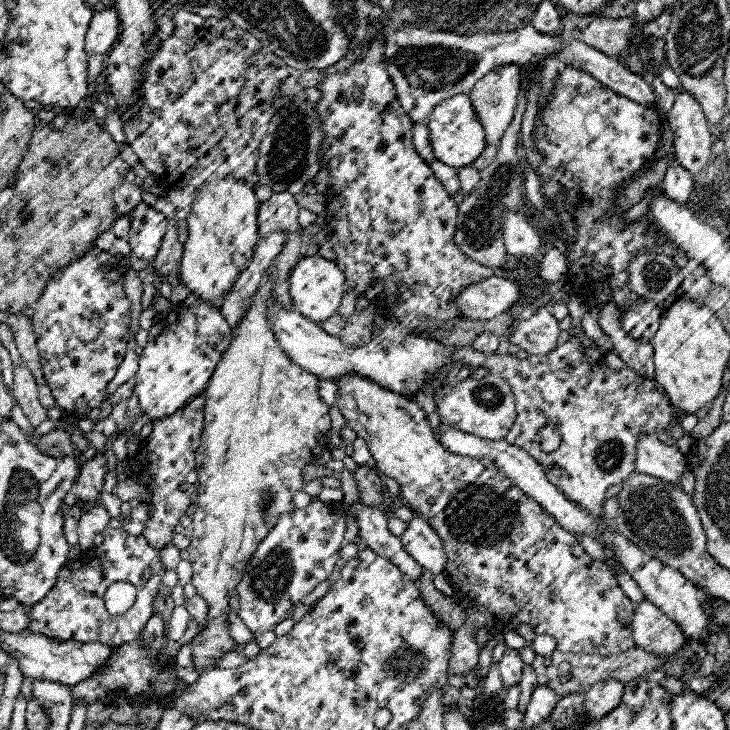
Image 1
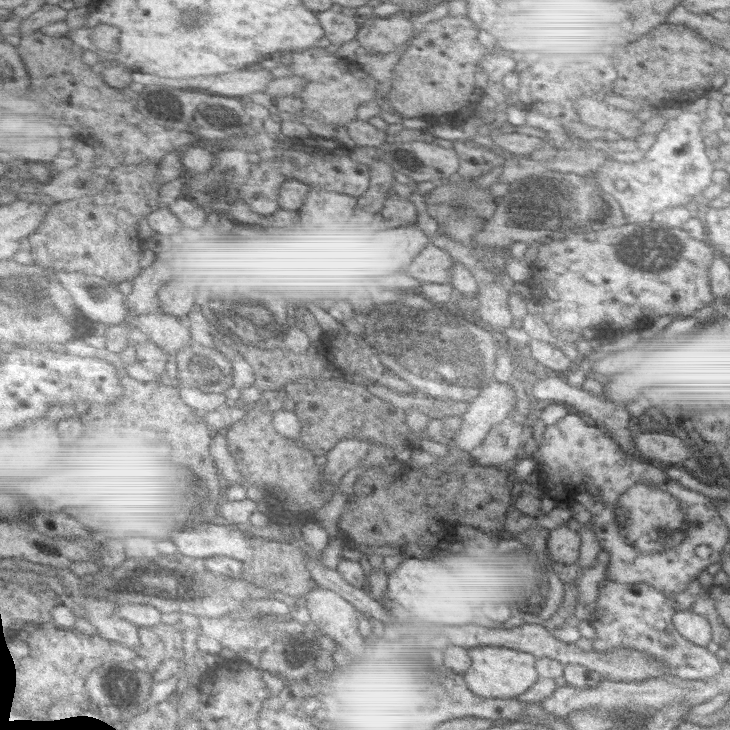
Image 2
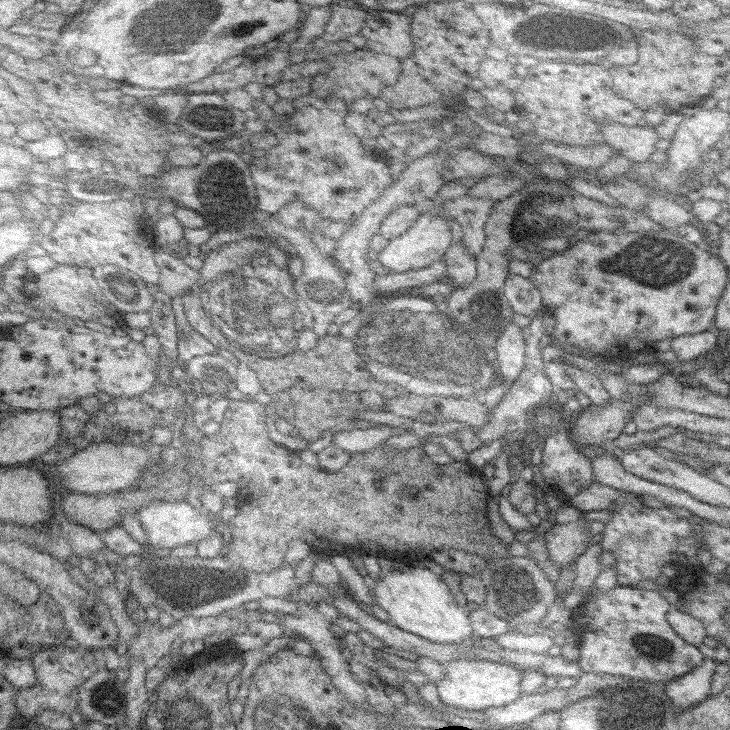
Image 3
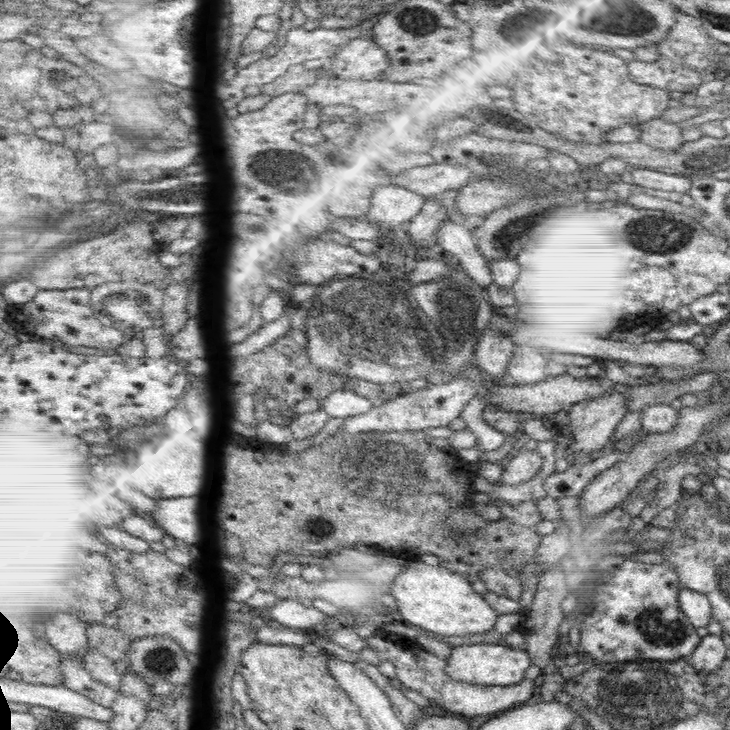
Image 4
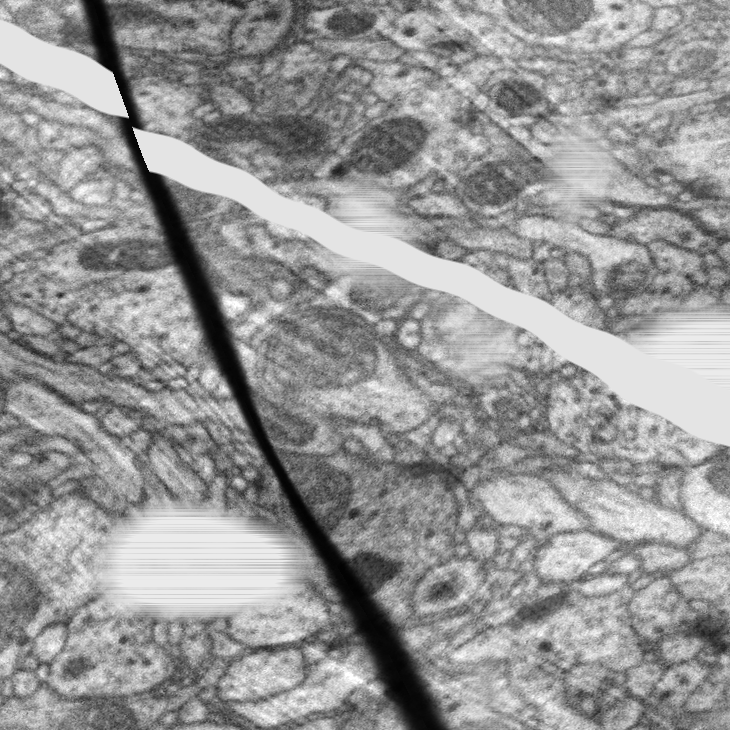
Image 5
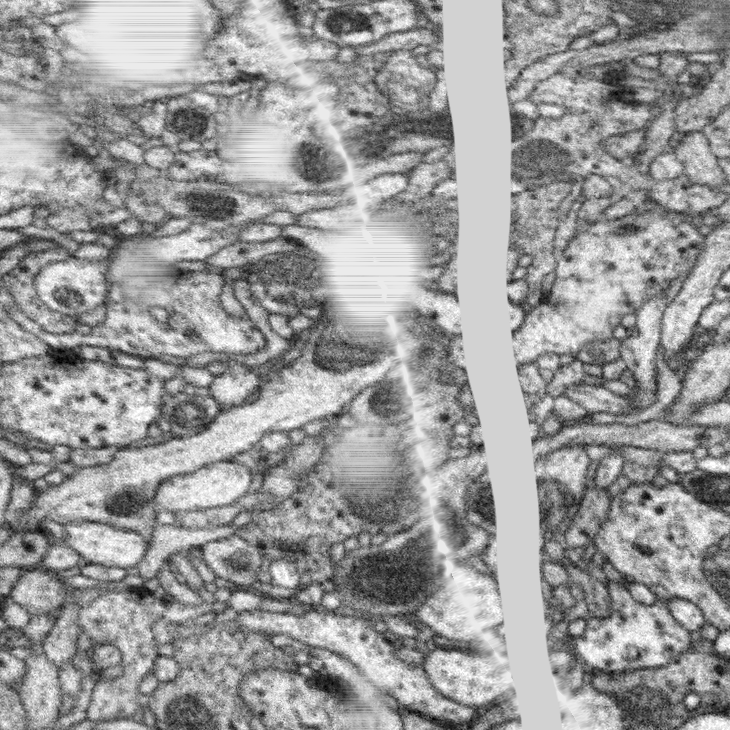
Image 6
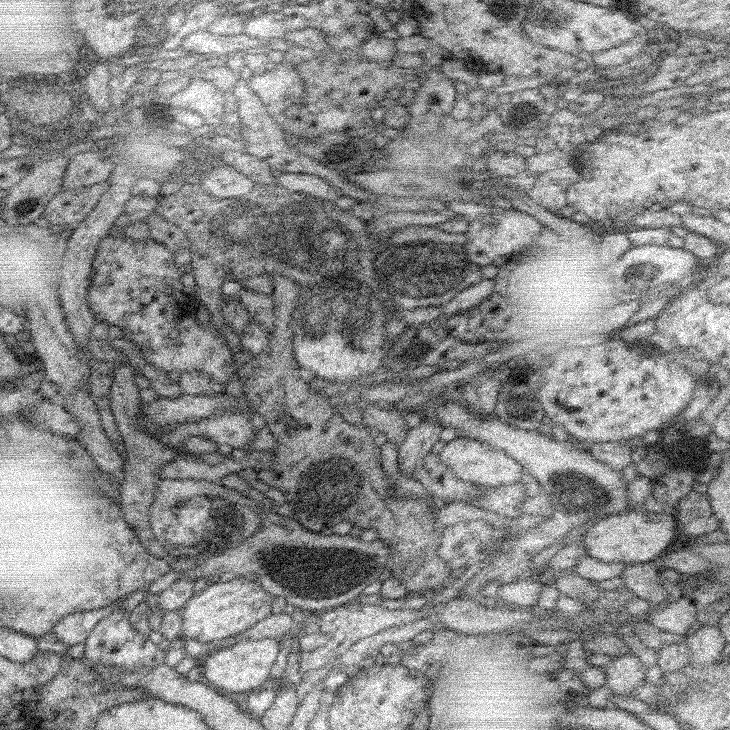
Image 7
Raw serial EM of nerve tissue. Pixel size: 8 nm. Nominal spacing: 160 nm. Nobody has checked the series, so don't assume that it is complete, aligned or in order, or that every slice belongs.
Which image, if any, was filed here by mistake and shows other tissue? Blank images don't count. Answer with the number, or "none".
1

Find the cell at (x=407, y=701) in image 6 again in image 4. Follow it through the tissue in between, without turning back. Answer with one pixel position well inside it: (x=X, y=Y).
(x=421, y=671)

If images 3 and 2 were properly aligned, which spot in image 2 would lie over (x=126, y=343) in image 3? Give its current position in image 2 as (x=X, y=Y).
(x=107, y=356)

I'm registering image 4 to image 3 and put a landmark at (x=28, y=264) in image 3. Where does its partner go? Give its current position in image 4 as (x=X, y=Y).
(x=16, y=293)

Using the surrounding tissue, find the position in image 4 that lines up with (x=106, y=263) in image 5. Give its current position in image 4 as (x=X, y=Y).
(x=642, y=241)

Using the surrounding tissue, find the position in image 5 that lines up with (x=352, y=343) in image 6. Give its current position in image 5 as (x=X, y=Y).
(x=333, y=356)

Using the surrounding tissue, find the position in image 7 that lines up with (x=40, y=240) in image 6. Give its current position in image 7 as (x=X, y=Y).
(x=659, y=224)

